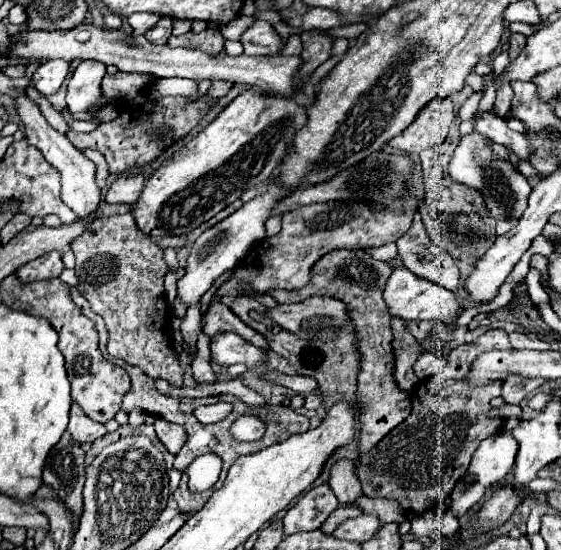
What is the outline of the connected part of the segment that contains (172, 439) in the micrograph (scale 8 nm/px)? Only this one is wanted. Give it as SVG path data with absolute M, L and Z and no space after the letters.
M161 417L155 419L153 427L155 427L155 433L157 433L159 441L169 449L169 453L177 455L179 449L181 449L181 447L185 445L185 441L187 441L187 433L185 433L185 429L183 429L181 425L167 423L167 421L161 419Z

